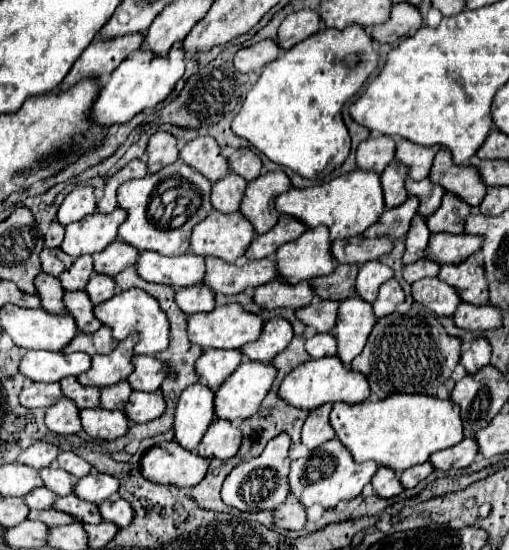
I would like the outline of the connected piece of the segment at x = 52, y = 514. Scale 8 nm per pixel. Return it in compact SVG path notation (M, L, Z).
M49 508L49 510L31 510L31 512L27 514L27 518L29 518L29 520L39 520L39 522L43 522L43 524L47 524L47 526L63 526L63 524L75 524L75 522L77 522L77 520L71 518L69 514L57 512L57 510L53 510L53 508Z

